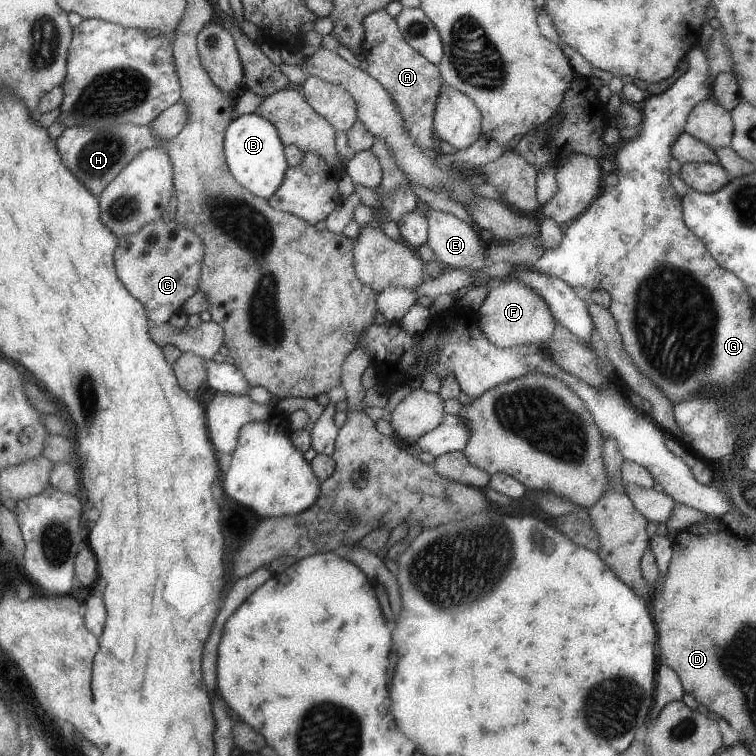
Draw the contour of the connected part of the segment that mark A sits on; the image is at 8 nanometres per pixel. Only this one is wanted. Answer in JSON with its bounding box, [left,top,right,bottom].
[360,9,444,151]

